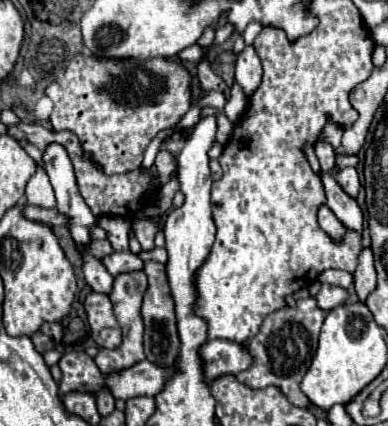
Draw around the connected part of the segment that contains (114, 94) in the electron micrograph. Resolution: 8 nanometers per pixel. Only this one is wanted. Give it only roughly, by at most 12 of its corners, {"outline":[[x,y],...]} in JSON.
{"outline":[[165,57],[71,59],[51,125],[107,175],[139,169],[191,107]]}

